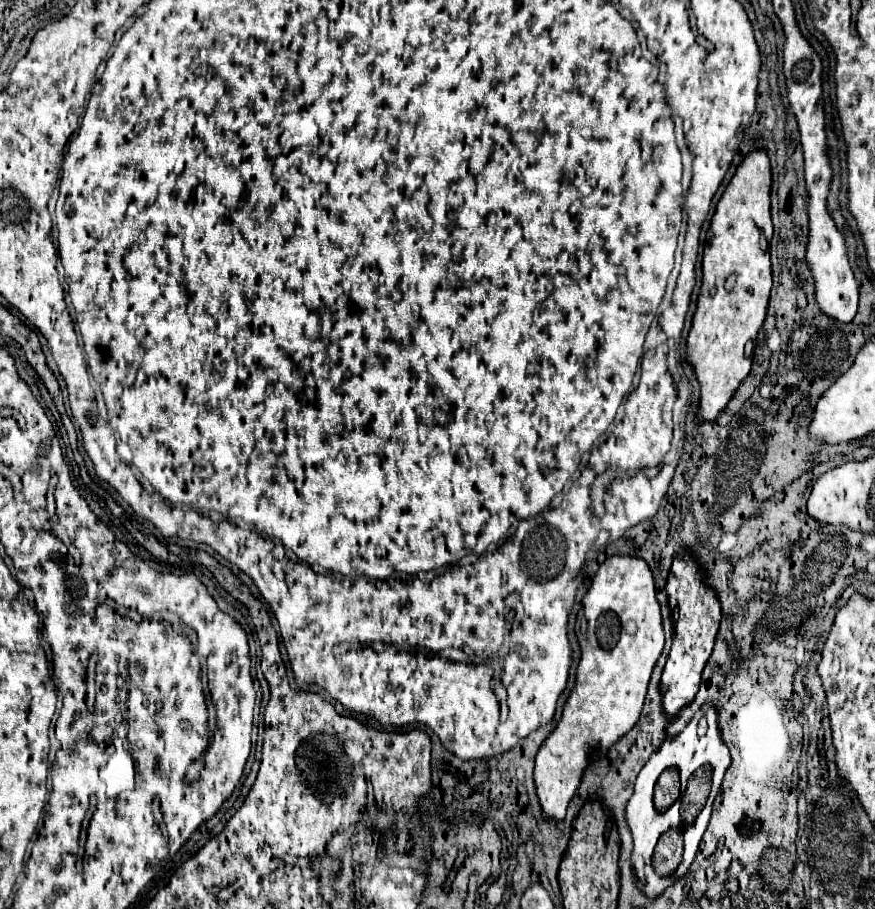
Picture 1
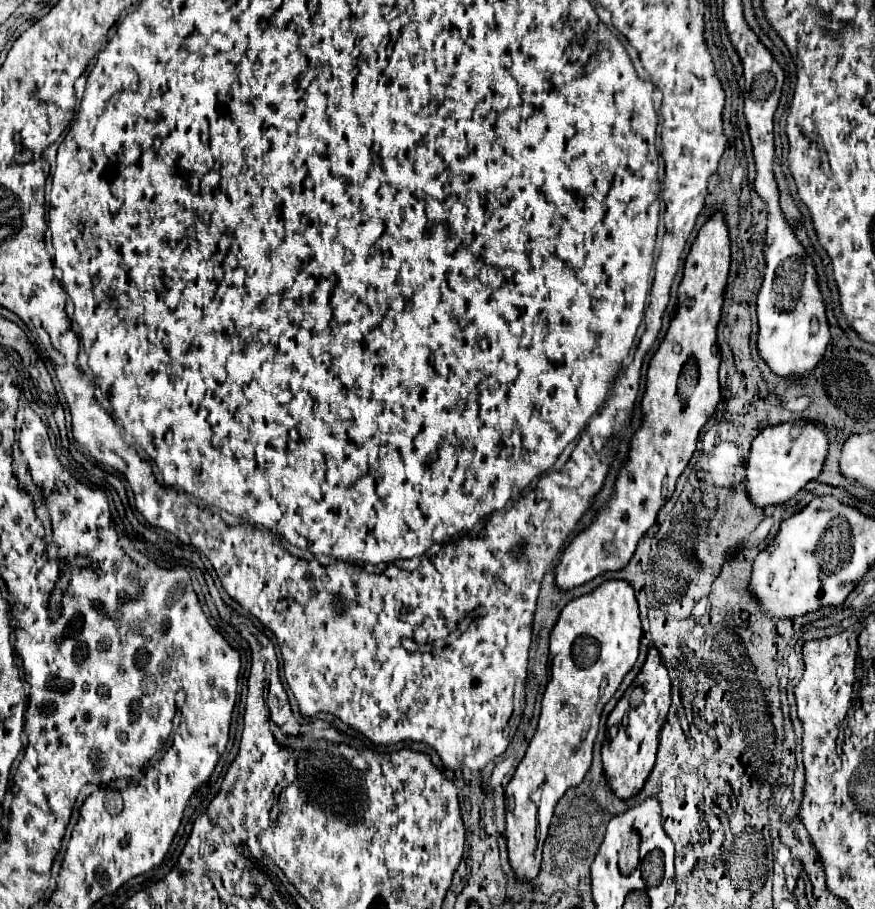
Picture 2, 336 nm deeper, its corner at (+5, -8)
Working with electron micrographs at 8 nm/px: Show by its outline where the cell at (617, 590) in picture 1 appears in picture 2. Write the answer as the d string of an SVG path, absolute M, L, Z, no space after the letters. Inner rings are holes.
M603 581L593 593L587 593L587 595L581 595L569 601L557 625L553 627L551 647L549 647L551 649L549 683L547 683L547 689L541 701L541 717L539 717L537 733L529 741L525 757L521 759L515 775L505 787L505 839L507 839L507 855L509 855L511 869L515 873L515 879L527 879L527 881L535 879L539 873L539 863L541 863L541 859L535 859L533 855L537 849L537 839L535 839L537 805L529 799L529 793L543 785L543 801L541 801L539 811L543 813L543 837L545 837L557 801L563 797L563 793L569 787L579 785L591 767L593 741L595 741L597 727L599 727L599 715L605 703L611 699L611 695L621 685L623 677L633 669L637 655L639 655L639 639L641 639L639 607L637 607L635 591L627 581ZM603 681L607 681L605 691L601 691Z

